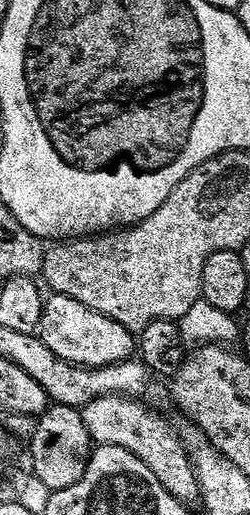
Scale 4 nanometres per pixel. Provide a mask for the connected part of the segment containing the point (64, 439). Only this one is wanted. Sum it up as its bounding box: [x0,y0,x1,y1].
[31,405,92,493]

